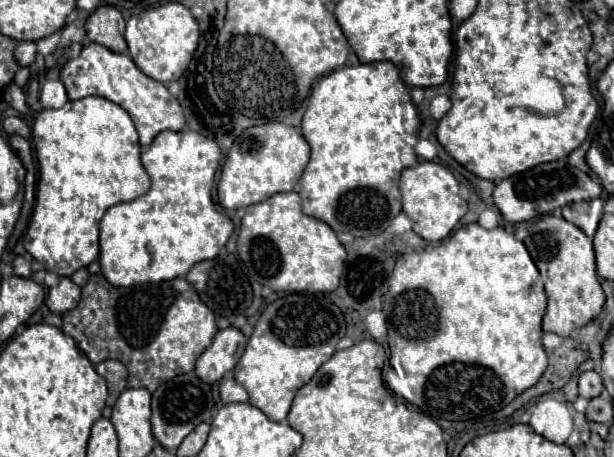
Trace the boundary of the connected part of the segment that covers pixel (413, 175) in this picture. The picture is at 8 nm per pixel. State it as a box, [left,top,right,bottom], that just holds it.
[399,161,467,241]

